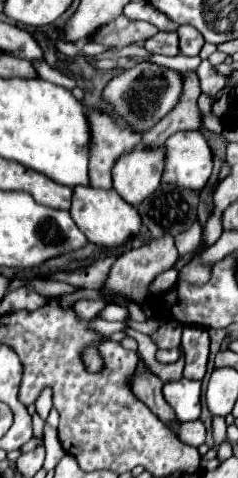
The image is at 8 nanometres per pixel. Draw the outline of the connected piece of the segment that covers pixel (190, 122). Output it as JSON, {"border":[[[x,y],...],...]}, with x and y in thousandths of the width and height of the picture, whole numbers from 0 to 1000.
{"border":[[[786,149],[761,157],[777,165],[761,215],[744,215],[744,224],[727,232],[710,232],[710,241],[693,249],[676,249],[676,257],[660,257],[660,266],[601,278],[609,303],[651,303],[651,299],[676,303],[676,299],[693,299],[693,291],[710,282],[727,282],[744,274],[803,274],[803,270],[845,266],[845,236],[828,228],[828,203],[845,199],[836,161],[819,149]]]}

